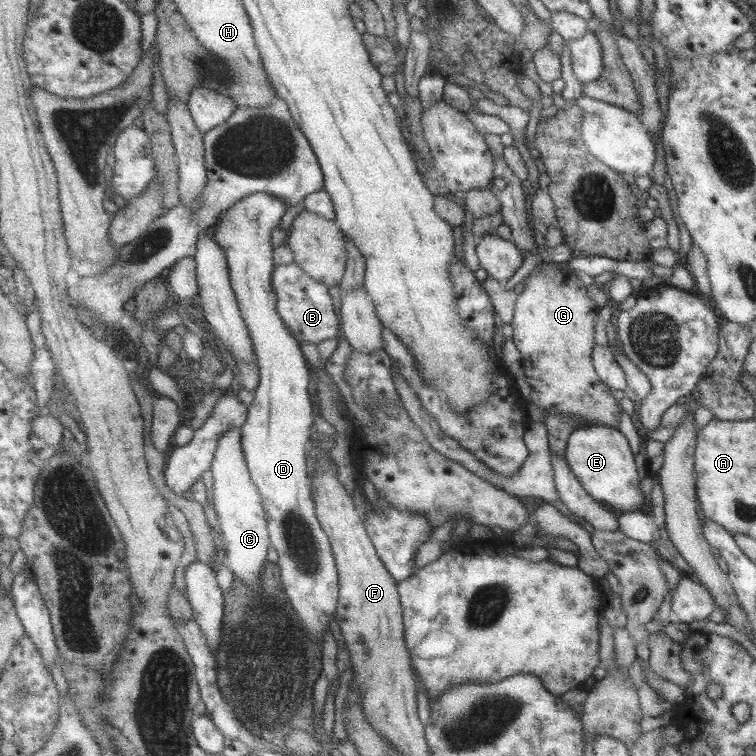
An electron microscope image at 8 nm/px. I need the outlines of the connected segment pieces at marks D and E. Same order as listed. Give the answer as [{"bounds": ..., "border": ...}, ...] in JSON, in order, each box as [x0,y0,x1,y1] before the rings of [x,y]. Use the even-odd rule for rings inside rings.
[{"bounds":[212,192,340,644],"border":[[[256,192],[225,212],[212,233],[225,251],[232,285],[254,340],[260,366],[256,397],[241,428],[248,468],[263,496],[272,546],[280,554],[278,563],[287,597],[308,634],[311,632],[311,636],[322,644],[331,618],[337,619],[340,572],[331,538],[318,518],[310,477],[311,429],[316,416],[313,413],[314,396],[309,390],[311,370],[300,342],[279,314],[278,296],[274,291],[276,247],[272,238],[288,209],[285,200],[268,192]]]},{"bounds":[564,426,645,514],"border":[[[578,426],[568,436],[564,458],[583,491],[607,509],[619,514],[643,506],[645,496],[639,488],[634,455],[620,431],[607,426]]]}]

